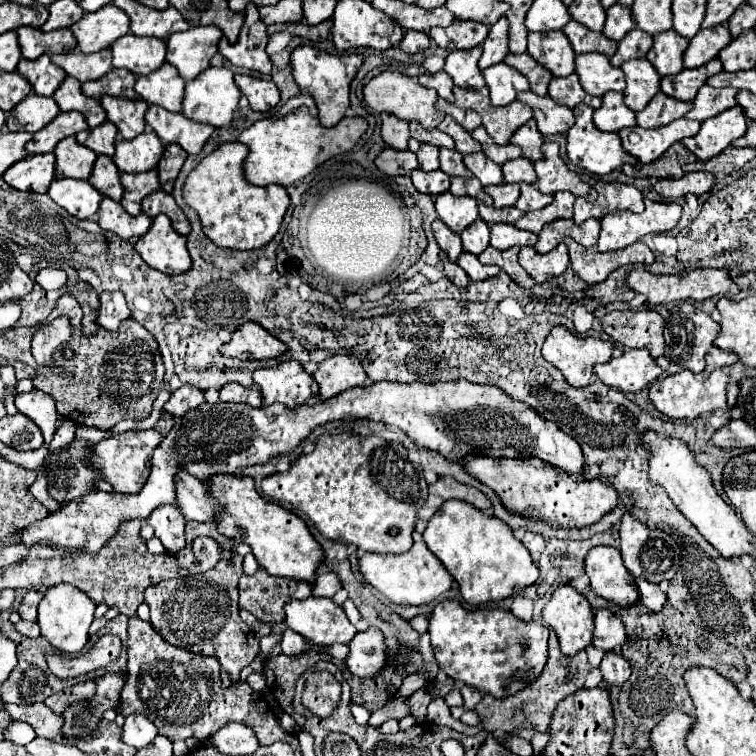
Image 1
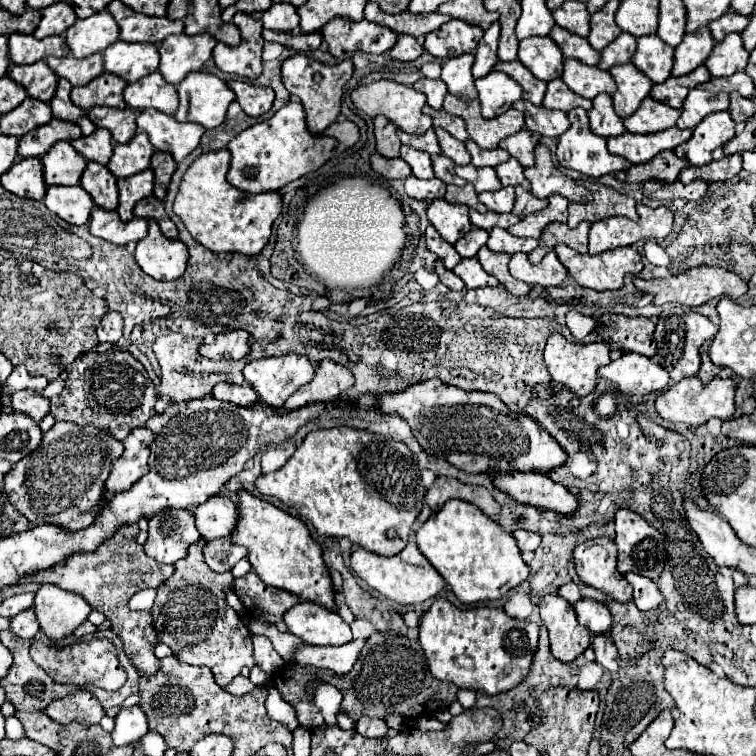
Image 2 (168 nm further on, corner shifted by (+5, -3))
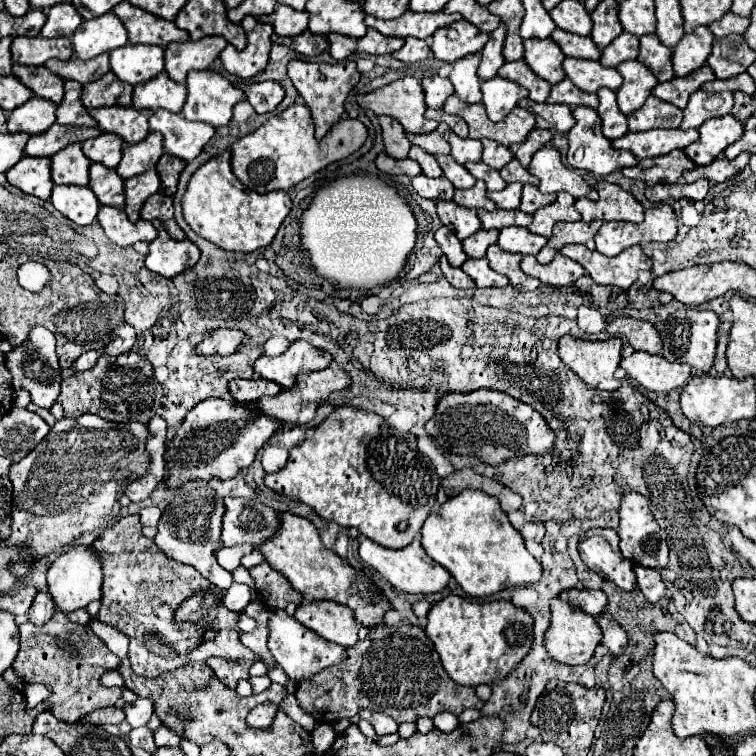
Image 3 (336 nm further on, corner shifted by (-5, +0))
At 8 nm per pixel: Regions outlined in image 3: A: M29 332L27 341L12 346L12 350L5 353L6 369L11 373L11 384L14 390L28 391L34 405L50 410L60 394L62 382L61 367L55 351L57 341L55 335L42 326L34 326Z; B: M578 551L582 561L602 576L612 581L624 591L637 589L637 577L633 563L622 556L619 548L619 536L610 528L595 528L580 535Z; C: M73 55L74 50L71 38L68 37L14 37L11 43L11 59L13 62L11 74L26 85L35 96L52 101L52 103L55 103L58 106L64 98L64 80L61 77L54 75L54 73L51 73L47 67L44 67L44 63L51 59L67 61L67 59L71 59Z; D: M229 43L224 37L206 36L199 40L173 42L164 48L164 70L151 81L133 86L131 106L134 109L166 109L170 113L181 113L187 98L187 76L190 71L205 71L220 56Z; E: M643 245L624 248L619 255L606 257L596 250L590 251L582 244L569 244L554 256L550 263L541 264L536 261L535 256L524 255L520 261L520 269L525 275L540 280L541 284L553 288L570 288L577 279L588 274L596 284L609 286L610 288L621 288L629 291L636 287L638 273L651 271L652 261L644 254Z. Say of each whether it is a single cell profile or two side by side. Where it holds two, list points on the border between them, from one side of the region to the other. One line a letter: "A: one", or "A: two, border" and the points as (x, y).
A: one
B: one
C: two, border (13, 64), (28, 65), (43, 66)
D: two, border (164, 69), (173, 80), (186, 84)
E: two, border (559, 252), (575, 260), (585, 273)

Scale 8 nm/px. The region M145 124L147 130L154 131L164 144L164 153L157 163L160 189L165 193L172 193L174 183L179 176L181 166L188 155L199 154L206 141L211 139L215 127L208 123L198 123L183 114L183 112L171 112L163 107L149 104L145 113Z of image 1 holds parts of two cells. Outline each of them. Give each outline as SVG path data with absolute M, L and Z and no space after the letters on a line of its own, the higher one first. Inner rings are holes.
M149 104L144 118L147 130L157 133L164 146L180 145L188 155L199 154L216 129L208 123L188 119L183 112L167 111L152 104Z
M169 144L164 146L164 153L157 163L160 189L165 193L172 193L174 183L179 176L181 166L188 153L180 145Z

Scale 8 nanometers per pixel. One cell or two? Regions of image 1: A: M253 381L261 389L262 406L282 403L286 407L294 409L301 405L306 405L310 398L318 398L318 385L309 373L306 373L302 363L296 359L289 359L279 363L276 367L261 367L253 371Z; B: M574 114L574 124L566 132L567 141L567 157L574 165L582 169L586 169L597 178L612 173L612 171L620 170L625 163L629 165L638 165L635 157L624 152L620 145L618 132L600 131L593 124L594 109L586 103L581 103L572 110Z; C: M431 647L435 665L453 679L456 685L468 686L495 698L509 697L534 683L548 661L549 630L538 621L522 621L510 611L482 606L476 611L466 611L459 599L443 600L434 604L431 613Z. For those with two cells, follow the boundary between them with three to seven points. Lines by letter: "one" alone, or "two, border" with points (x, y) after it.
A: one
B: one
C: one

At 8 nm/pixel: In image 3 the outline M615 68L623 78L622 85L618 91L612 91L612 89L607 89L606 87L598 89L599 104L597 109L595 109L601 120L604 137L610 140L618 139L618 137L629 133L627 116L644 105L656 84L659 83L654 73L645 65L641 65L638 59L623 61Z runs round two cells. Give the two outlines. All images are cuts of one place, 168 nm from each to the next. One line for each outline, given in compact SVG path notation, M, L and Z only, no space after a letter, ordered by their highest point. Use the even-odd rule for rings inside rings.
M638 59L623 61L615 68L623 78L620 89L615 91L617 105L621 113L628 116L644 105L659 82L654 73L641 65Z
M603 87L597 94L599 104L595 111L600 117L604 137L613 140L629 133L627 116L618 108L615 91Z

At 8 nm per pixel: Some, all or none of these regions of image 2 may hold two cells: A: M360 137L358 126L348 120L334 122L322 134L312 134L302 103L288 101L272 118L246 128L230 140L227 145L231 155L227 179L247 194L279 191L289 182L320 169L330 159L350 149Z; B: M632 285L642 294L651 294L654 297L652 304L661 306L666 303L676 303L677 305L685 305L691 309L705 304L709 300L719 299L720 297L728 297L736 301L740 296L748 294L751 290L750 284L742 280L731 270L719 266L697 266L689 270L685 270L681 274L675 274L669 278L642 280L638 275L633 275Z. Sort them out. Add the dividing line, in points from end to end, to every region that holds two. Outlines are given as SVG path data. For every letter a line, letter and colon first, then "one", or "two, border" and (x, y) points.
A: one
B: one

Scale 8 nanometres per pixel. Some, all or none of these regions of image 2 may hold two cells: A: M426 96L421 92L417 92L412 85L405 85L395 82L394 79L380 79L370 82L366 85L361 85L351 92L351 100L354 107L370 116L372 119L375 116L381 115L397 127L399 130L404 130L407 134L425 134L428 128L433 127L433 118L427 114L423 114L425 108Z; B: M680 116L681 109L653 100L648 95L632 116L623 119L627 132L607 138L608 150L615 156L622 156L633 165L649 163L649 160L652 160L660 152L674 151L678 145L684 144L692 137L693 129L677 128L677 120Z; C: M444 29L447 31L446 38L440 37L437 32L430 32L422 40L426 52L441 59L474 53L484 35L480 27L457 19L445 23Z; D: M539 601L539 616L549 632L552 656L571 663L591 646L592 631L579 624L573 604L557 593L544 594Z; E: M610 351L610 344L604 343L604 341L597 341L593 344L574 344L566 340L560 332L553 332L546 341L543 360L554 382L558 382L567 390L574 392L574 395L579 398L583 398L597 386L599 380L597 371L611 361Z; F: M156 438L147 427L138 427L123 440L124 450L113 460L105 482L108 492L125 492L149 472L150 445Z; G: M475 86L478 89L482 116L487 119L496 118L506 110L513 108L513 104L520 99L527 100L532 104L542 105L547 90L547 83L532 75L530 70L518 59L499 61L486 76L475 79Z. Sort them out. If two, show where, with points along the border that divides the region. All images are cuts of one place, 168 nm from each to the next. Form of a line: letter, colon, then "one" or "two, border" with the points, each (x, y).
A: one
B: two, border (676, 126), (670, 126), (650, 133), (627, 132)
C: one
D: one
E: one
F: one
G: two, border (492, 69), (501, 71), (512, 78), (521, 88), (522, 98)

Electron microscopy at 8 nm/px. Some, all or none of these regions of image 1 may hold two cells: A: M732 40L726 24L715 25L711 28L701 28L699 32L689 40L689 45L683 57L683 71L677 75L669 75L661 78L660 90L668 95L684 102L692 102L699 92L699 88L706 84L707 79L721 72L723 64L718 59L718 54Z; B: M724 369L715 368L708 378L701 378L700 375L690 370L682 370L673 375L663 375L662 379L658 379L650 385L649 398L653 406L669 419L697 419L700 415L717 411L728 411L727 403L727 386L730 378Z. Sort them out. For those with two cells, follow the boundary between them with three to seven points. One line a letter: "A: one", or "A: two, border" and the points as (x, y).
A: two, border (717, 58), (712, 58), (694, 68), (683, 68)
B: one

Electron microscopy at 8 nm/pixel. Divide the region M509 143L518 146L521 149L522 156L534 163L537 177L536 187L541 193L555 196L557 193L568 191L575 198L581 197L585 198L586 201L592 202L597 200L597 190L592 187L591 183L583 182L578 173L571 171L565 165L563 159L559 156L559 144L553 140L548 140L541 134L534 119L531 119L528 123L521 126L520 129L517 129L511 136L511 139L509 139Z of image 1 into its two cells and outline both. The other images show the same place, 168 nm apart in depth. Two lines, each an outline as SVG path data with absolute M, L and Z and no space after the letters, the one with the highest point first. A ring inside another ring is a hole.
M531 119L513 133L509 143L518 146L521 149L522 156L535 164L544 158L541 145L545 139L544 135L537 129L535 120Z
M546 138L541 150L544 158L534 164L536 187L541 193L555 196L557 193L568 191L575 198L581 197L592 202L597 200L598 193L592 184L583 182L578 173L565 165L559 156L558 143Z

